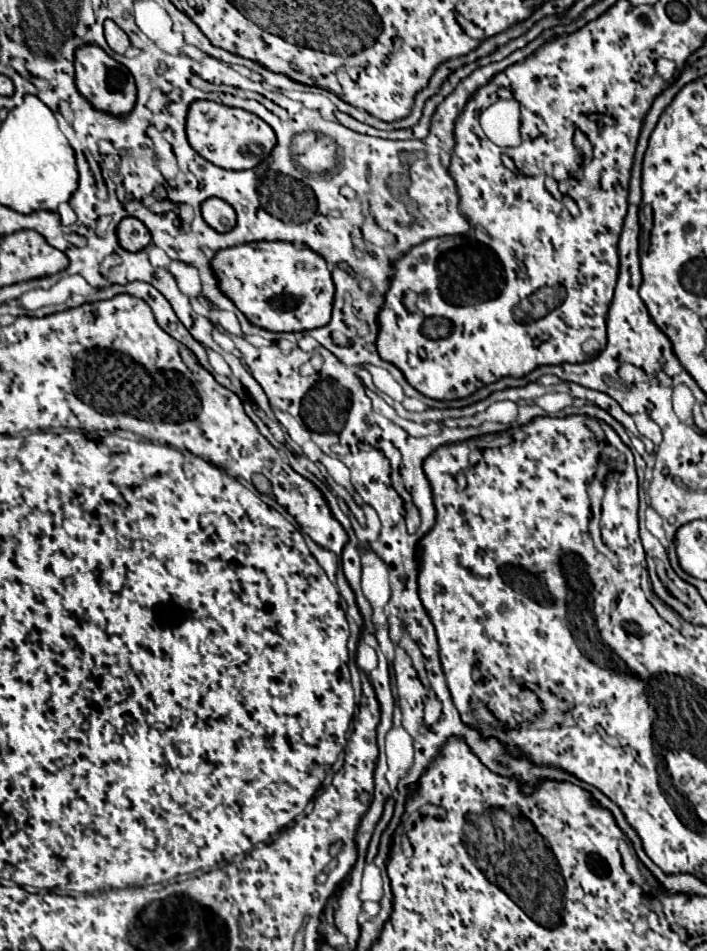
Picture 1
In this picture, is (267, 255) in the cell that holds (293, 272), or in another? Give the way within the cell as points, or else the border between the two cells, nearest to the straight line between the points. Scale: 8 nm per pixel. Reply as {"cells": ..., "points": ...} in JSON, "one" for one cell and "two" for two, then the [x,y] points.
{"cells":"one","points":[[284,257]]}

